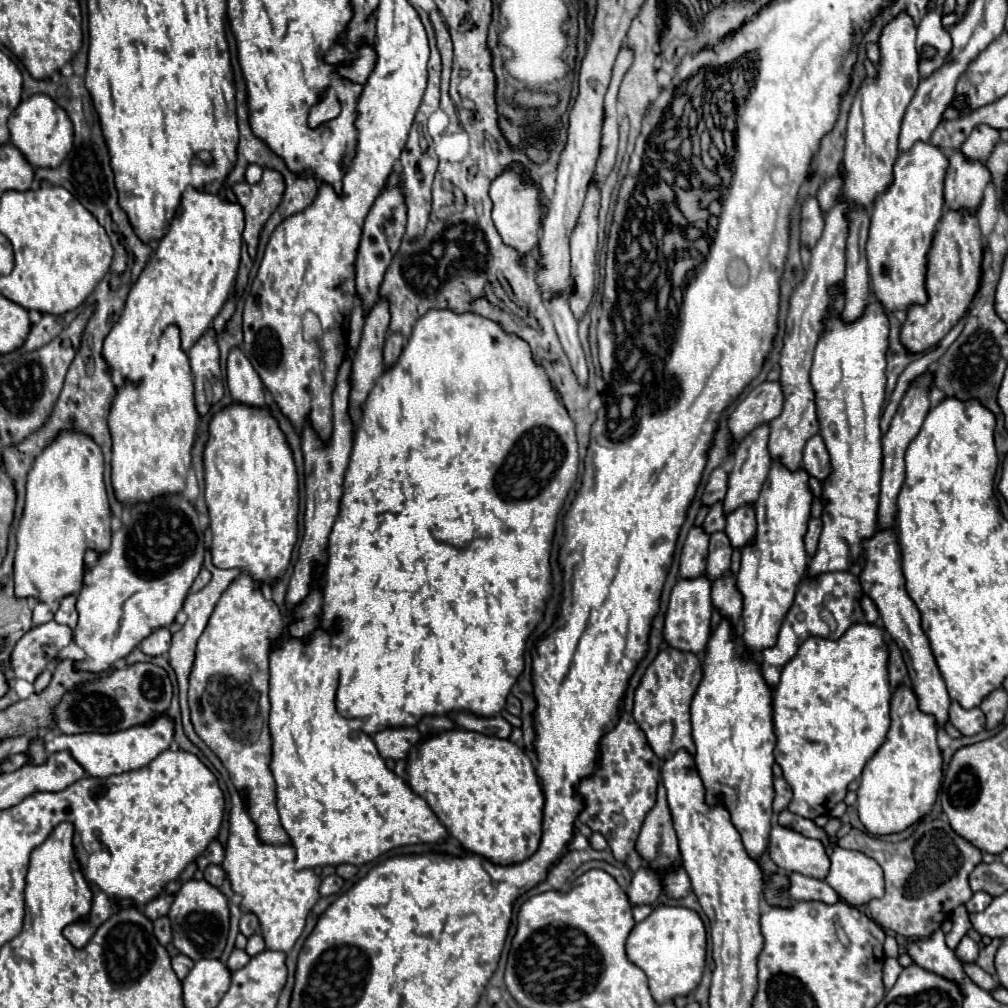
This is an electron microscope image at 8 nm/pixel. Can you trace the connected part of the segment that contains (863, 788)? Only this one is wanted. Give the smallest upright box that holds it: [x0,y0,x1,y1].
[857,684,943,836]

